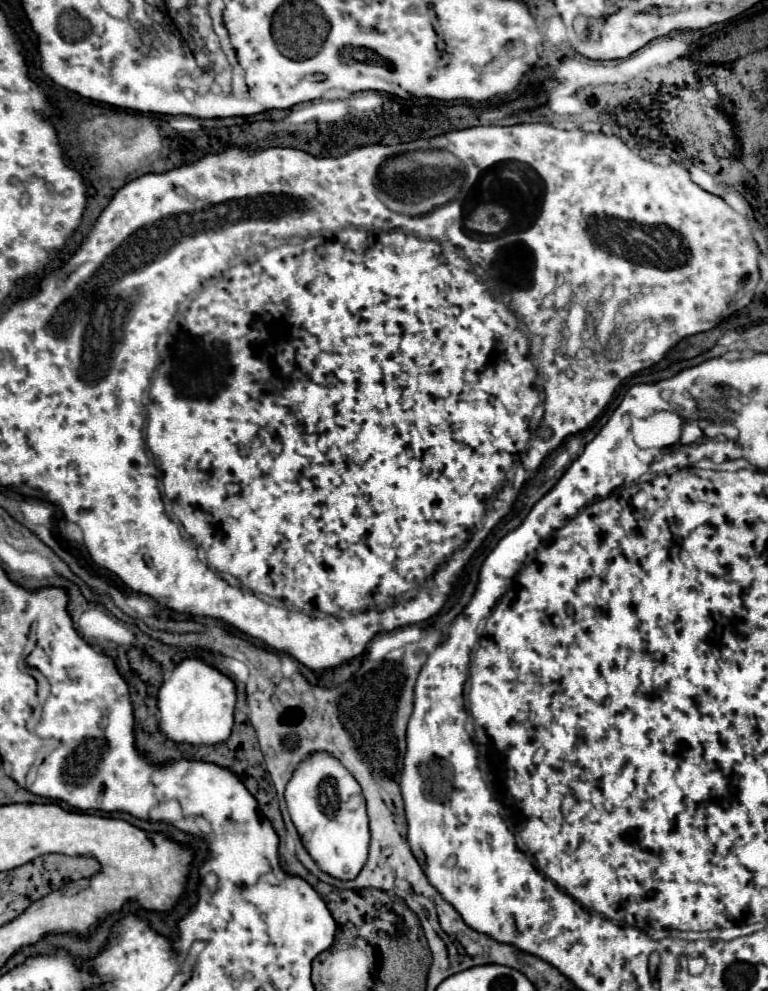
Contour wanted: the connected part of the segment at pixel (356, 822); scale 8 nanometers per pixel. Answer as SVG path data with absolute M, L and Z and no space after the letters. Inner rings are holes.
M318 753L306 759L286 785L286 803L302 845L316 865L340 881L356 879L368 859L366 803L358 781L332 755Z

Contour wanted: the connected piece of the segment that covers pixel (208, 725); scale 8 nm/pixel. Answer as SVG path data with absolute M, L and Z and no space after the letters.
M184 659L158 691L158 729L174 743L216 745L228 741L234 725L234 683L200 659Z

